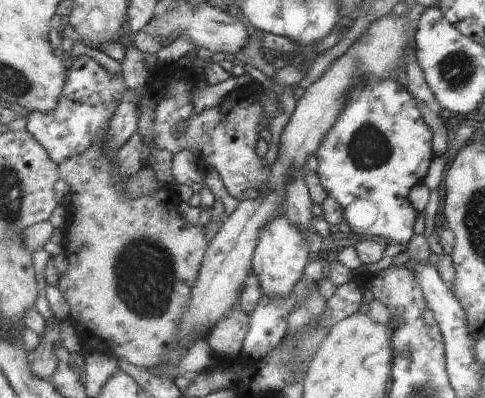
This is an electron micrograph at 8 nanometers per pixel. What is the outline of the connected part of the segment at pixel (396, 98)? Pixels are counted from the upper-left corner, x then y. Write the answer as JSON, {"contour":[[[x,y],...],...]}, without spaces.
{"contour":[[[394,79],[360,82],[317,152],[317,175],[328,196],[342,205],[354,233],[382,236],[390,244],[406,244],[419,220],[409,194],[430,170],[434,156],[432,130],[418,108],[419,99],[406,86]]]}

